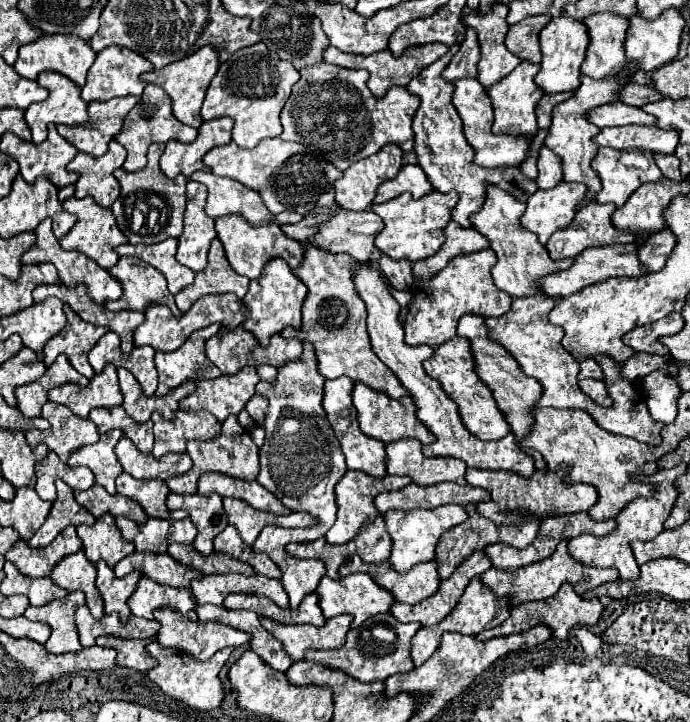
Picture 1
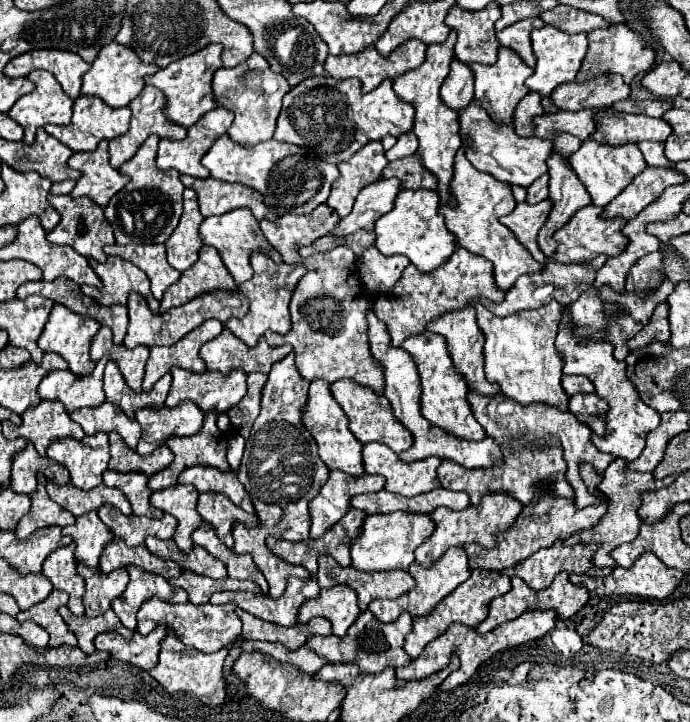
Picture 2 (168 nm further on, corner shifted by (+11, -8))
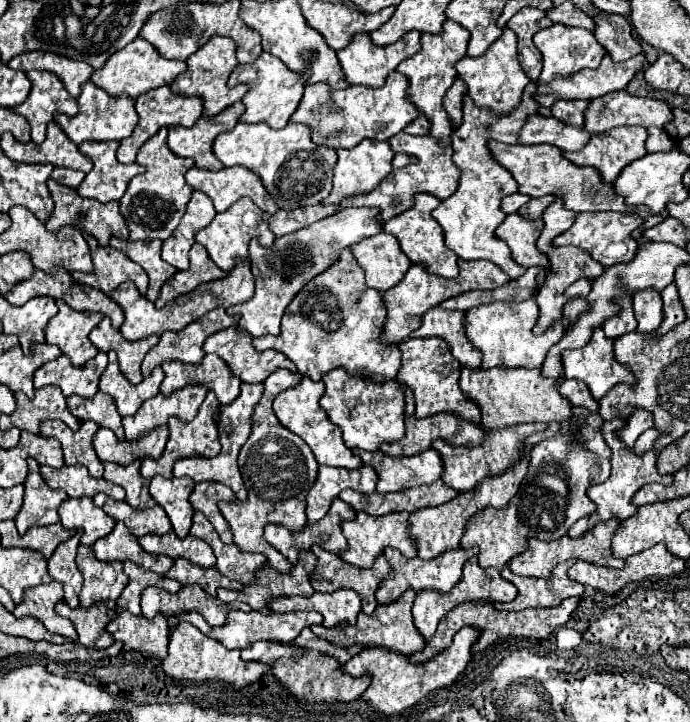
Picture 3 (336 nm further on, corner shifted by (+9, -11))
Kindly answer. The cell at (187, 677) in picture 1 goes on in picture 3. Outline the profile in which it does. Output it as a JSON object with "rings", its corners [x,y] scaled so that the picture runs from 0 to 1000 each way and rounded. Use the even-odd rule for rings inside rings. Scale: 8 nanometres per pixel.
{"rings":[[[261,860],[255,866],[255,871],[246,880],[246,893],[243,893],[243,910],[235,916],[235,927],[246,940],[264,943],[322,943],[336,949],[336,954],[348,957],[357,949],[365,949],[377,940],[380,932],[388,929],[386,921],[380,918],[357,918],[348,913],[348,902],[345,899],[328,899],[322,891],[299,882],[296,877],[290,877],[290,871],[284,871],[281,866]]]}

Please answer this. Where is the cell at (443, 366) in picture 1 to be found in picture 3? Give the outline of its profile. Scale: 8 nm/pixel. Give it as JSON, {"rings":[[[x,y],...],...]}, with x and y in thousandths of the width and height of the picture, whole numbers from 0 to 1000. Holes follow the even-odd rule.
{"rings":[[[638,467],[617,470],[591,470],[577,478],[583,486],[583,508],[574,519],[574,528],[591,533],[600,542],[603,553],[603,578],[626,578],[632,572],[658,572],[687,589],[696,589],[696,569],[687,558],[681,558],[667,536],[667,503],[655,494],[649,478]]]}

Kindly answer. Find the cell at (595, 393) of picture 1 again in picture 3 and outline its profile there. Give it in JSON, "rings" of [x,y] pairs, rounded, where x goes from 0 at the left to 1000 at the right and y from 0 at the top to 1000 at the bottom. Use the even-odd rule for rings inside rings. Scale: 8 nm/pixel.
{"rings":[[[846,564],[829,566],[832,578],[852,580],[841,597],[838,611],[786,611],[771,622],[768,647],[751,686],[742,691],[739,702],[722,708],[707,702],[696,708],[675,727],[675,741],[670,749],[681,749],[684,758],[693,758],[696,785],[730,788],[736,777],[765,760],[765,747],[780,744],[786,749],[814,747],[823,733],[843,716],[852,716],[864,708],[864,699],[852,691],[849,677],[855,672],[872,669],[884,661],[886,622],[872,605],[872,594],[855,586],[855,569]]]}

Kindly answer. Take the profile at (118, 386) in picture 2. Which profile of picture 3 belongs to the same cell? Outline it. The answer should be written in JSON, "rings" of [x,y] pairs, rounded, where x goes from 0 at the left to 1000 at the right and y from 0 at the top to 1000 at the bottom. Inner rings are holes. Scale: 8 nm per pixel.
{"rings":[[[157,486],[157,508],[145,525],[145,542],[165,550],[165,555],[171,561],[171,572],[177,578],[191,578],[212,553],[226,550],[232,544],[232,533],[235,533],[238,522],[241,519],[238,519],[235,508],[226,508],[220,514],[217,525],[209,525],[206,530],[191,533],[183,528],[183,522],[171,511],[168,486]]]}

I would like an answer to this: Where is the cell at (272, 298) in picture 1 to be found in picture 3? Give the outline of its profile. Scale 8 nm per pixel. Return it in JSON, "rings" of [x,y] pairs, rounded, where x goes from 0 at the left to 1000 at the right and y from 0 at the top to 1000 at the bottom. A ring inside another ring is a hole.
{"rings":[[[504,287],[443,317],[435,317],[414,328],[403,328],[400,337],[394,337],[394,342],[377,342],[365,331],[359,345],[362,345],[362,373],[371,389],[371,406],[368,414],[362,414],[362,420],[351,420],[351,425],[336,428],[336,436],[342,436],[345,442],[342,456],[348,461],[362,461],[365,467],[377,467],[386,461],[406,464],[406,445],[412,428],[420,422],[429,406],[452,384],[475,373],[490,359],[499,342],[522,337],[525,331],[551,323],[554,309],[548,306],[548,298],[551,289],[545,287]]]}

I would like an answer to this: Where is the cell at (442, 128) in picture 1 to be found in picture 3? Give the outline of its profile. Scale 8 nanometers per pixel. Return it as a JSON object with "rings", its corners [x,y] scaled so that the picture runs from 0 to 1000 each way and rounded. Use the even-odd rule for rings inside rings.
{"rings":[[[646,29],[646,37],[641,40],[641,46],[635,48],[612,48],[612,71],[594,82],[588,82],[588,87],[580,87],[574,93],[577,101],[586,101],[591,107],[591,123],[588,123],[588,137],[609,154],[617,159],[617,165],[623,168],[623,190],[635,193],[635,198],[641,204],[652,201],[655,195],[655,181],[658,173],[652,170],[652,162],[646,159],[643,148],[641,148],[641,134],[643,129],[652,123],[652,118],[658,115],[658,109],[664,107],[658,90],[675,76],[675,62],[678,62],[678,43],[658,32],[658,29]]]}

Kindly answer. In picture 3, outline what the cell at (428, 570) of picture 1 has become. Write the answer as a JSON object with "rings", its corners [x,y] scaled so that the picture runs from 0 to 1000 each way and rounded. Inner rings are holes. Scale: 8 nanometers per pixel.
{"rings":[[[449,758],[449,763],[461,771],[461,785],[455,788],[455,816],[464,821],[481,821],[490,816],[510,816],[525,827],[525,846],[539,852],[545,843],[545,819],[557,802],[568,799],[568,785],[559,771],[548,774],[536,788],[519,788],[490,774],[490,769],[475,766],[464,758]]]}

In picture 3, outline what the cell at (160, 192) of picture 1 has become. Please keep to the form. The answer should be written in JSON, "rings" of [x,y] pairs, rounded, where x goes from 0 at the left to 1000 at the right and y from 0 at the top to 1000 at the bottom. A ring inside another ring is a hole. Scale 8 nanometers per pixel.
{"rings":[[[235,176],[223,190],[217,190],[200,209],[197,226],[212,231],[212,240],[197,242],[174,276],[174,295],[188,317],[191,334],[241,334],[249,320],[258,314],[264,298],[270,295],[270,284],[278,270],[278,259],[267,251],[267,240],[278,231],[272,220],[258,220],[249,209],[241,204],[241,187],[243,179]]]}

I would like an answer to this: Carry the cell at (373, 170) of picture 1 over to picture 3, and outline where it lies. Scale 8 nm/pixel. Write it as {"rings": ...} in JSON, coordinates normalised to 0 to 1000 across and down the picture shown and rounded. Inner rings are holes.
{"rings":[[[528,193],[513,206],[490,209],[490,226],[484,234],[484,259],[470,281],[490,284],[501,273],[528,270],[528,267],[539,265],[568,237],[568,217],[571,217],[571,212],[565,206],[565,198],[548,198],[539,193]]]}

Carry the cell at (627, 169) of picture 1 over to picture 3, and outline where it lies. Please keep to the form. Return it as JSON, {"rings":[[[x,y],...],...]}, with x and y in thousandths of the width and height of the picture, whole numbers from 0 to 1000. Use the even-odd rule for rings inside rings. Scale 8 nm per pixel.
{"rings":[[[899,176],[899,179],[890,179],[878,187],[858,187],[846,206],[820,212],[820,220],[838,231],[861,231],[870,240],[875,253],[890,253],[890,248],[899,242],[899,237],[910,226],[936,215],[936,206],[933,206],[936,190],[939,190],[939,181],[933,176]]]}

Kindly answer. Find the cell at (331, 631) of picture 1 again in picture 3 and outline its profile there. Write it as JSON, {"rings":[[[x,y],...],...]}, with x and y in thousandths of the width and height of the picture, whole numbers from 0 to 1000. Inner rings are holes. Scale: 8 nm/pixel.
{"rings":[[[333,846],[333,857],[328,866],[322,868],[307,868],[299,863],[299,857],[293,857],[287,849],[261,849],[258,852],[261,857],[278,863],[281,868],[287,868],[296,880],[307,882],[307,885],[316,885],[328,899],[354,899],[354,896],[362,896],[365,891],[371,888],[400,888],[400,891],[423,891],[435,874],[441,868],[452,868],[452,866],[467,866],[467,852],[458,849],[458,846],[426,846],[426,849],[417,849],[417,852],[409,852],[409,849],[391,849],[391,852],[380,852],[374,846]]]}

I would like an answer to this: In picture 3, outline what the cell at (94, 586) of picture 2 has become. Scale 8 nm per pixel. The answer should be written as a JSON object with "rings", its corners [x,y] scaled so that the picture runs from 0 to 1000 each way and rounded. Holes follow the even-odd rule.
{"rings":[[[113,758],[110,780],[122,796],[116,838],[125,843],[145,832],[168,832],[186,807],[174,777],[148,780],[136,771],[136,763],[130,758]]]}

